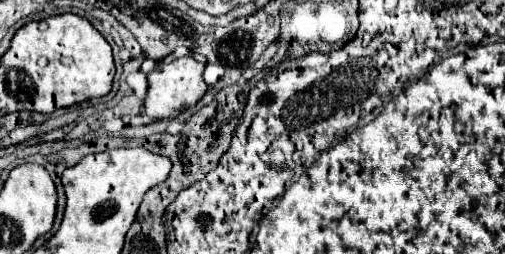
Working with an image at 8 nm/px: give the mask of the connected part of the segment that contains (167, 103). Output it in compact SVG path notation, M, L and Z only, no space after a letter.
M191 56L177 58L169 64L157 64L157 68L147 74L149 88L147 88L147 94L143 100L147 116L151 116L153 120L175 118L183 110L193 108L203 98L203 94L207 92L207 84L203 80L203 68L205 68L205 64L193 60Z

